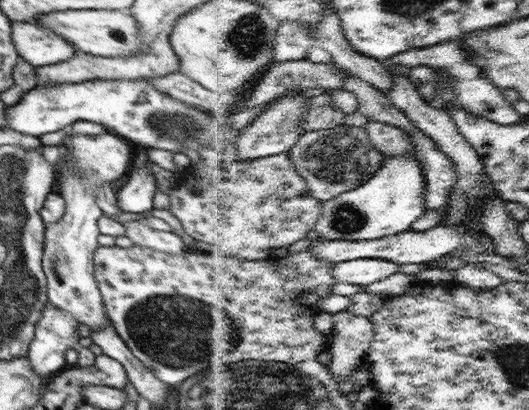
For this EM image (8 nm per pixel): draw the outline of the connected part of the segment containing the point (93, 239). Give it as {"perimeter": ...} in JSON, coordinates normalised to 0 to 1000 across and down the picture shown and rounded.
{"perimeter":[[[202,320],[197,327],[176,332],[136,329],[134,341],[121,356],[130,400],[117,410],[113,427],[113,478],[125,498],[121,527],[110,541],[87,546],[85,598],[81,605],[79,649],[89,673],[89,729],[110,756],[127,761],[146,790],[168,795],[174,807],[189,805],[206,790],[206,776],[198,761],[198,746],[187,710],[187,695],[178,673],[176,624],[187,602],[185,534],[195,524],[193,510],[181,500],[180,459],[193,446],[208,446],[227,434],[246,415],[250,395],[251,351],[216,322]]]}

